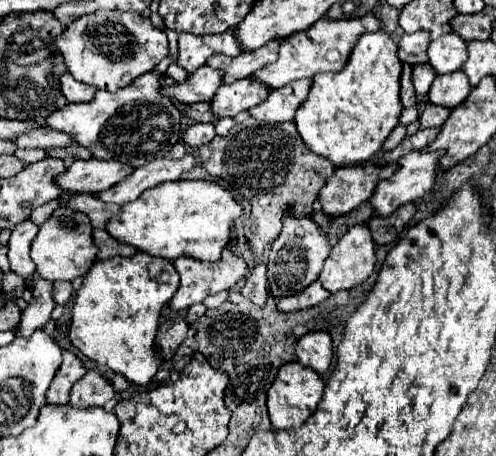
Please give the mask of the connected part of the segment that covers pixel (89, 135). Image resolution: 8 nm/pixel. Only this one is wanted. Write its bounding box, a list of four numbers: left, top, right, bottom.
[46,72,182,168]

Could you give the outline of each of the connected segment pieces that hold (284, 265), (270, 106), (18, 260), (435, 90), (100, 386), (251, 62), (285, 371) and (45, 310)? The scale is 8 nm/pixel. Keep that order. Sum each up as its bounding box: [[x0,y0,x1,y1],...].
[[268,218,328,298],[248,80,310,122],[8,220,38,280],[428,70,472,108],[70,370,116,408],[208,42,280,84],[266,362,324,430],[14,274,54,338]]

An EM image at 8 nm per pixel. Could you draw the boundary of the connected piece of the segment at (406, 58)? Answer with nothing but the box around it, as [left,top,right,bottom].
[398,32,430,64]

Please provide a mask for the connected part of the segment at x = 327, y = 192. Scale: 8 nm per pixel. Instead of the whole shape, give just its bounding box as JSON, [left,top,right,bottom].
[318,164,382,218]

